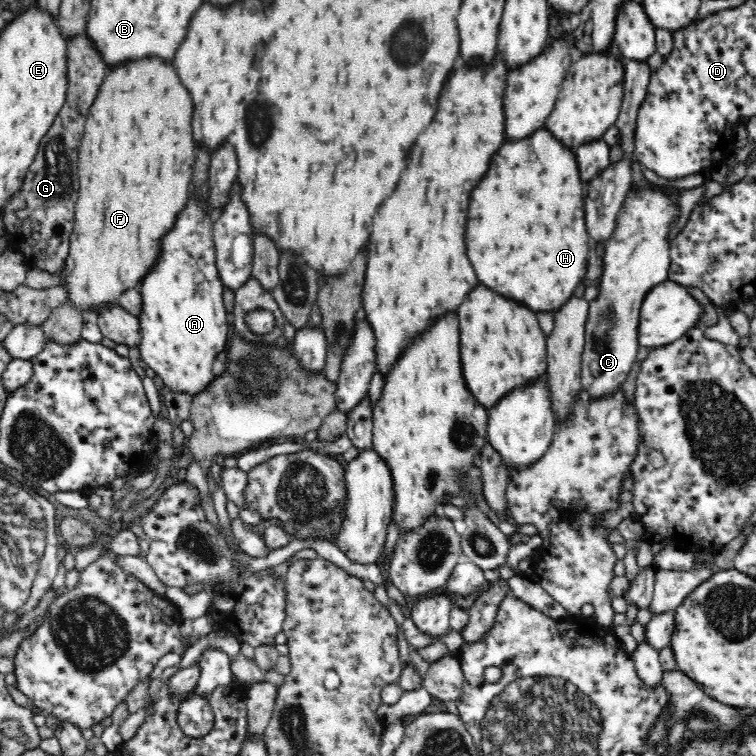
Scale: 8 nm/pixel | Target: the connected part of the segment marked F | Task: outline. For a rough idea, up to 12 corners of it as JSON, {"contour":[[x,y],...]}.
{"contour":[[158,56],[106,74],[79,148],[67,286],[100,316],[192,187],[192,98]]}

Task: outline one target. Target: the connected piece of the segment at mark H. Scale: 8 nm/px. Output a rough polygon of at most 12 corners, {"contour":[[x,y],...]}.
{"contour":[[506,140],[468,204],[478,280],[558,312],[586,283],[576,155]]}

